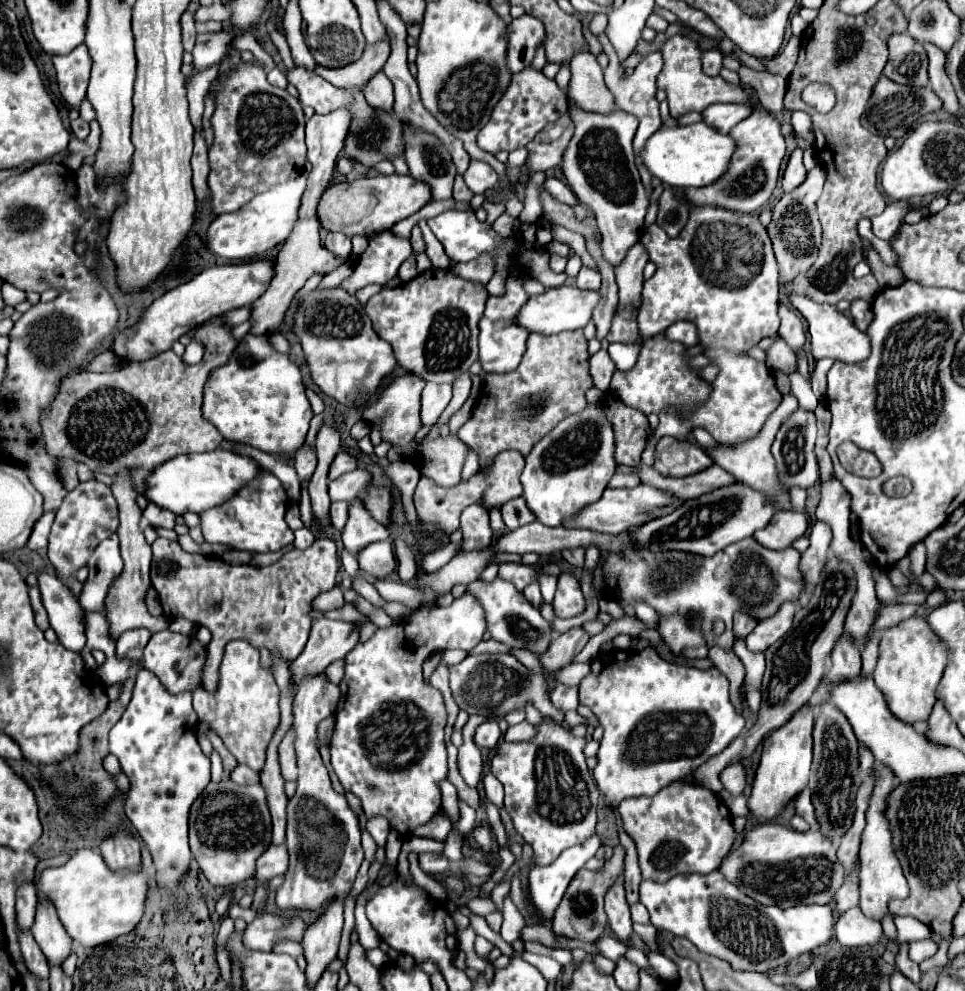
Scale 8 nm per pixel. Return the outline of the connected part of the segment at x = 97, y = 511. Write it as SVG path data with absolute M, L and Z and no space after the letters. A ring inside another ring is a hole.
M92 478L84 484L78 484L62 500L62 504L56 512L52 532L50 532L48 558L50 558L52 566L56 568L56 574L60 578L70 576L80 566L86 566L86 562L88 562L92 550L98 546L98 542L108 538L110 534L114 534L116 528L118 528L118 508L116 508L116 500L114 500L110 488L96 478Z

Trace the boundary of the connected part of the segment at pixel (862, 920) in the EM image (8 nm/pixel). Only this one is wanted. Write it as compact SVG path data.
M858 906L844 912L834 926L836 940L844 946L866 946L876 944L882 938L880 922L866 918Z

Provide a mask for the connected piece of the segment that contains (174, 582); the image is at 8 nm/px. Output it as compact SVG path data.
M156 538L152 542L152 586L158 592L162 610L166 618L186 618L190 620L194 626L206 626L212 632L212 642L210 642L210 654L206 658L206 666L202 672L202 680L204 686L210 690L216 690L216 682L218 682L218 664L222 660L222 646L228 640L250 640L256 642L260 638L258 634L258 626L266 624L268 632L262 636L262 644L266 648L278 648L282 652L284 660L294 660L306 640L308 640L308 632L310 632L310 602L314 600L314 596L318 596L320 592L326 592L330 588L334 588L336 584L336 572L340 568L338 554L336 554L336 546L330 538L318 538L308 550L288 550L276 564L270 564L266 568L258 568L258 566L234 566L234 564L226 564L224 560L216 558L216 556L204 556L204 554L190 554L184 552L180 548L178 542L170 542L166 538Z

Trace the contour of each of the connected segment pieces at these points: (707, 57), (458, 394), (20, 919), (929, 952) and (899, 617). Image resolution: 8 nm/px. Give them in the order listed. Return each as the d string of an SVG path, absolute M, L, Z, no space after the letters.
M716 48L702 52L700 60L702 60L704 74L708 74L708 76L716 76L720 72L720 68L722 68L722 52L718 52Z
M468 372L460 374L460 376L454 380L452 388L454 388L454 396L452 396L452 400L450 400L448 408L442 412L442 416L440 416L438 424L442 424L442 422L448 422L448 418L450 418L450 416L452 416L456 410L460 410L460 408L462 408L462 404L466 402L466 398L470 396L470 388L472 388L470 374L468 374Z
M32 882L22 884L16 894L16 922L20 930L30 930L36 916L36 888Z
M914 940L914 942L908 942L908 946L910 946L910 958L914 962L922 962L922 960L934 956L938 950L938 944L932 940L918 940L918 942Z
M892 604L892 606L884 606L880 610L880 616L874 622L874 628L878 628L878 630L892 628L898 622L902 622L902 620L910 618L912 614L916 614L916 610L918 610L916 604Z

